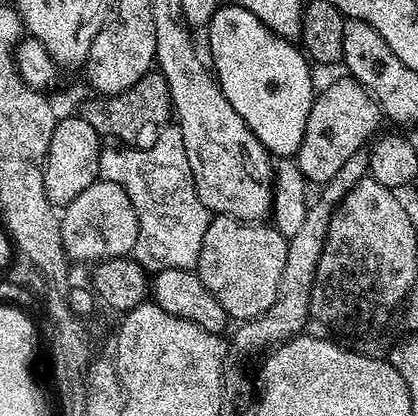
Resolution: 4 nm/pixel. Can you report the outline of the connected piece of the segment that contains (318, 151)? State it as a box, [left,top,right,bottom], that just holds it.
[294,76,382,184]

